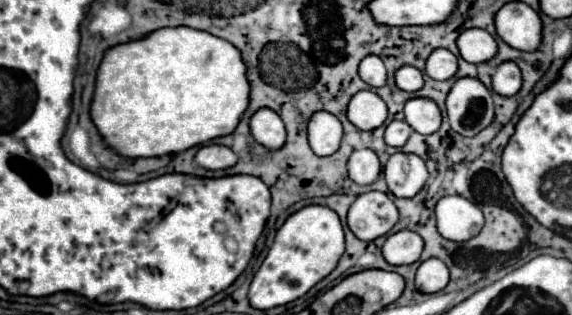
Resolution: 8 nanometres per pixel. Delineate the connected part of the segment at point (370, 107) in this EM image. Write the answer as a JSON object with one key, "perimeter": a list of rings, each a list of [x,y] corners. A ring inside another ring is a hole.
{"perimeter":[[[361,91],[349,101],[347,109],[349,121],[361,131],[373,131],[381,127],[387,119],[385,101],[373,91]]]}

